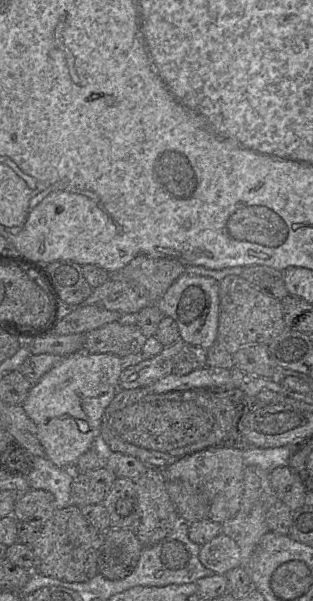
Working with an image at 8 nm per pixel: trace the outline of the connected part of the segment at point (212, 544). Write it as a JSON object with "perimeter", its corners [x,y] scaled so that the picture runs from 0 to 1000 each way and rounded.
{"perimeter":[[[716,887],[642,908],[636,930],[658,945],[693,955],[722,955],[770,940],[757,903]]]}

